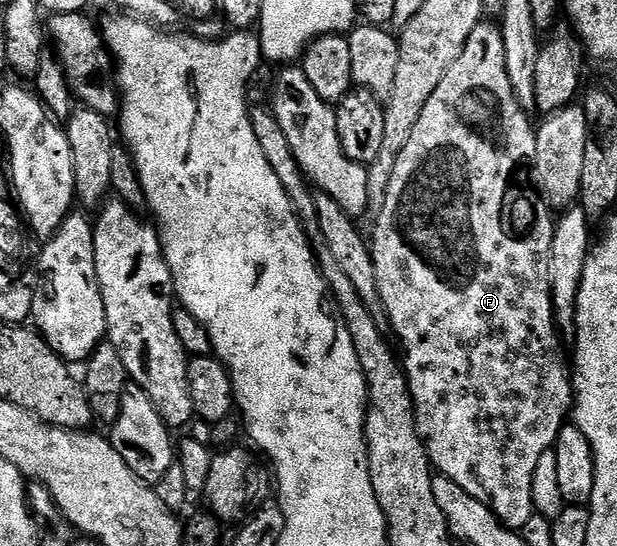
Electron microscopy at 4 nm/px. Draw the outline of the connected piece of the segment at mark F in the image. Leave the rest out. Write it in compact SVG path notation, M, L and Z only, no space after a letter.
M483 21L478 23L476 29L472 29L472 37L468 37L468 41L464 45L464 53L460 53L456 65L452 69L448 69L444 81L440 81L440 85L436 85L436 93L432 93L432 97L428 97L428 105L424 105L424 113L420 113L420 121L416 121L416 129L412 129L412 137L408 137L408 145L404 145L404 153L400 153L400 161L396 161L396 169L392 169L392 181L388 181L388 197L384 197L382 210L377 212L376 215L378 224L374 227L374 240L371 238L368 243L370 256L376 265L376 285L382 298L382 308L386 311L388 324L390 323L391 329L394 330L395 336L393 335L393 338L396 343L396 338L398 338L399 344L397 343L397 346L399 348L402 346L406 350L404 370L406 379L410 382L410 395L414 398L414 416L418 422L418 436L422 439L422 444L426 446L426 452L433 470L439 475L446 475L452 481L456 481L456 485L460 485L460 489L464 489L464 493L472 493L472 497L476 497L476 501L488 505L488 509L493 515L505 527L511 529L520 529L524 525L528 525L528 521L536 514L532 501L532 473L536 473L536 465L540 461L540 457L544 457L544 453L553 448L560 429L567 426L568 416L572 411L572 375L568 370L567 356L565 359L562 356L561 349L558 348L560 328L554 321L554 302L550 296L550 250L554 240L556 219L538 190L536 127L534 123L533 125L530 124L530 118L531 116L518 104L512 93L512 81L508 81L508 65L504 63L504 37L502 36L501 26L497 22Z

